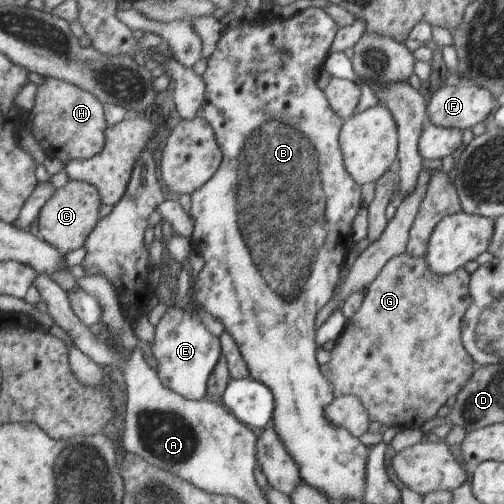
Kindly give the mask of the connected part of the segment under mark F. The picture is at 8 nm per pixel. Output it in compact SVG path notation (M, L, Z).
M470 84L441 86L427 104L428 122L458 130L472 129L498 107L496 95L489 88Z

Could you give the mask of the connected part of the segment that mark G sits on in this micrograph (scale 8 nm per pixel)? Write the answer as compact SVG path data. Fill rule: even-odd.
M404 252L393 256L386 266L382 268L380 274L376 276L374 282L366 289L366 300L363 301L362 308L349 321L346 322L341 335L335 340L334 348L330 351L330 361L320 365L323 375L331 382L334 388L335 396L356 394L358 398L363 400L363 404L368 409L368 414L372 414L372 422L382 422L388 427L401 426L402 428L420 427L420 422L434 422L434 416L438 412L440 404L446 404L446 400L450 396L456 396L466 386L468 380L472 378L474 373L474 364L472 357L468 354L465 346L462 346L463 332L460 332L460 320L464 310L470 306L470 294L468 294L468 280L470 274L462 267L455 270L452 274L446 276L438 276L432 274L432 270L428 268L424 258L417 259Z

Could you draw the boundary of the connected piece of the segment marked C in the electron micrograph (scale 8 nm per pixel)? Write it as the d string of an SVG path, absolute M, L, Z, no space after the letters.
M72 180L66 186L61 186L52 193L50 200L44 204L38 216L39 237L55 246L62 254L72 252L87 242L90 232L94 232L96 222L98 222L98 210L100 210L100 200L98 200L98 190L92 183Z

